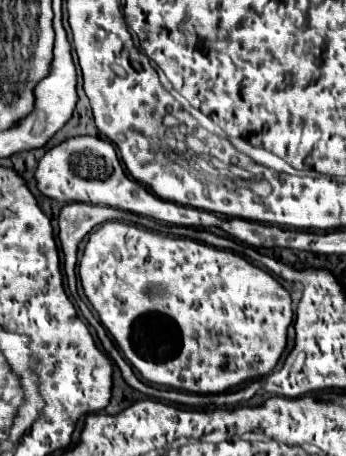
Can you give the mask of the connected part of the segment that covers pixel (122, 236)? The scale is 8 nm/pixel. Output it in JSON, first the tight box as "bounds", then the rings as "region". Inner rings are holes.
{"bounds":[79,222,293,394],"region":[[[105,222],[97,230],[91,232],[91,236],[87,240],[87,246],[85,246],[85,252],[83,252],[83,258],[81,258],[81,264],[79,264],[79,278],[81,278],[81,286],[83,286],[83,292],[85,292],[87,300],[91,302],[95,312],[99,314],[101,324],[107,328],[111,338],[117,342],[117,346],[121,348],[121,352],[125,354],[129,364],[147,382],[157,384],[157,386],[175,388],[175,390],[181,390],[181,392],[221,394],[221,392],[227,392],[233,386],[239,386],[239,384],[245,384],[249,380],[257,380],[257,378],[269,374],[275,368],[277,360],[281,358],[281,354],[285,350],[287,328],[293,322],[289,292],[267,270],[253,266],[249,260],[245,260],[243,256],[239,256],[235,252],[213,248],[213,246],[207,246],[203,242],[189,240],[189,238],[161,236],[161,234],[149,232],[145,228],[131,226],[131,224],[125,224],[125,222]]]}

